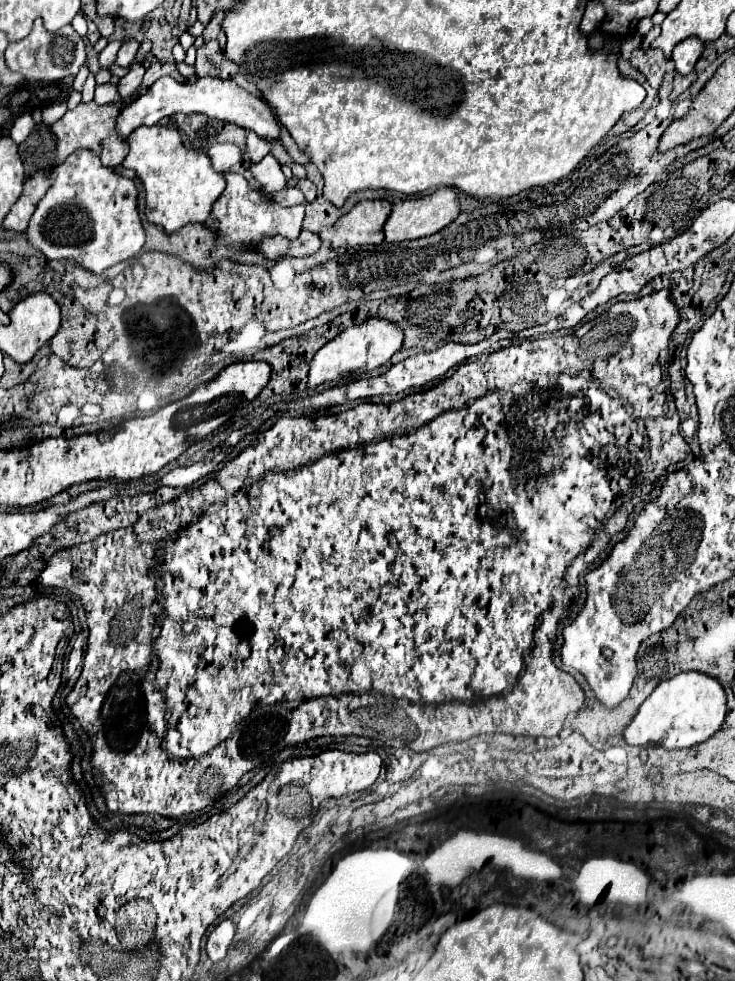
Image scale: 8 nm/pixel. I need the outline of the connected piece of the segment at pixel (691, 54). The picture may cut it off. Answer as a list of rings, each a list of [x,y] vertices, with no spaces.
[[[694,36],[678,42],[674,46],[674,50],[672,50],[672,60],[674,60],[676,72],[680,72],[682,76],[690,74],[692,68],[694,68],[694,64],[698,62],[702,50],[704,50],[704,44],[698,38],[694,38]]]

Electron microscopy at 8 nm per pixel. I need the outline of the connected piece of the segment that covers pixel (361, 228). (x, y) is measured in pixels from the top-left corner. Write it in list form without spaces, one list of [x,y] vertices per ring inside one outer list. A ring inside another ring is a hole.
[[[384,200],[358,202],[348,214],[340,216],[334,224],[330,238],[332,250],[354,248],[382,242],[382,226],[390,214],[390,204]]]

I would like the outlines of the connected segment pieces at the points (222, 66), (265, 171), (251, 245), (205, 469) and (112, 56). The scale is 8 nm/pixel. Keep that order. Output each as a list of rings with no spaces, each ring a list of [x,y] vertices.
[[[210,40],[198,48],[196,56],[196,76],[200,78],[234,78],[238,74],[238,66],[230,62],[218,48],[218,42]]]
[[[266,156],[258,164],[252,164],[250,172],[264,192],[280,192],[282,188],[286,188],[286,178],[280,170],[280,164],[272,156]]]
[[[226,172],[226,190],[212,206],[212,218],[216,220],[212,230],[216,230],[216,246],[228,246],[234,250],[254,250],[264,236],[282,236],[286,240],[298,238],[304,220],[304,206],[284,208],[274,200],[266,198],[260,190],[252,188],[240,174]]]
[[[206,456],[202,462],[196,462],[196,464],[190,464],[190,466],[180,466],[180,468],[174,468],[170,470],[164,478],[162,478],[162,484],[164,486],[170,486],[170,488],[186,488],[190,484],[194,484],[196,480],[208,476],[210,472],[216,470],[216,466],[220,464],[220,460],[212,460],[212,456]]]
[[[108,42],[108,46],[98,54],[98,62],[100,62],[100,68],[106,68],[110,70],[110,66],[116,62],[116,52],[120,50],[120,42]]]

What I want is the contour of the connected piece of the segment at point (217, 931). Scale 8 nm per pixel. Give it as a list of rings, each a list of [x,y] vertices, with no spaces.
[[[222,920],[212,930],[212,934],[208,936],[208,942],[206,942],[206,952],[212,962],[220,962],[226,956],[226,950],[232,944],[234,934],[236,934],[236,926],[232,924],[232,920]]]

